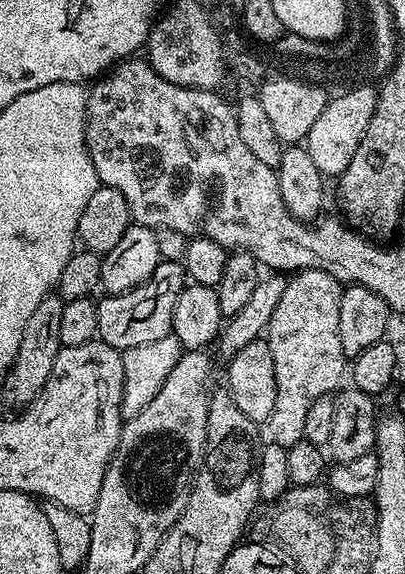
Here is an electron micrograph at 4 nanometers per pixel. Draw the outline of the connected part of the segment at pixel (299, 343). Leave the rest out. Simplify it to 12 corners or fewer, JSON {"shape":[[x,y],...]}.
{"shape":[[299,270],[272,312],[269,441],[291,446],[343,385],[340,296]]}

